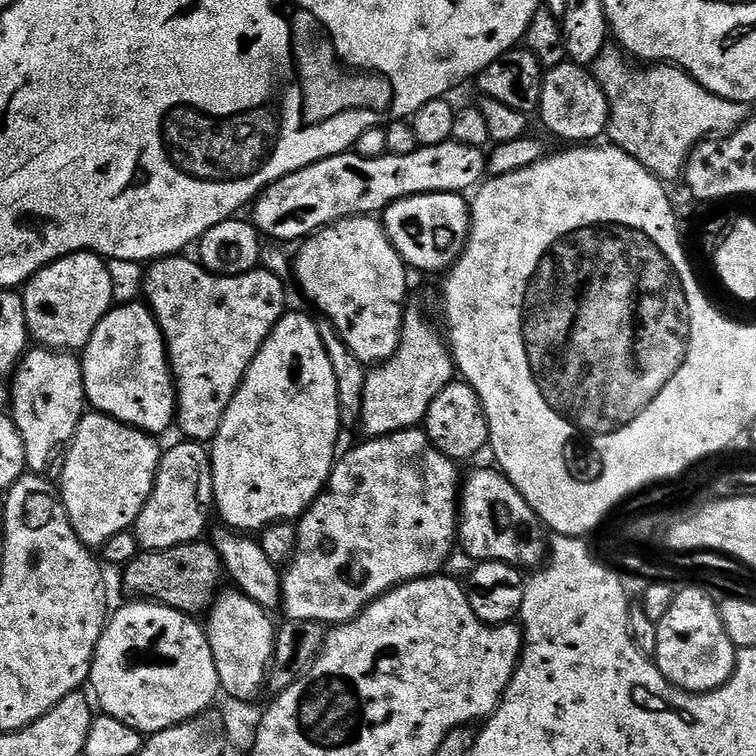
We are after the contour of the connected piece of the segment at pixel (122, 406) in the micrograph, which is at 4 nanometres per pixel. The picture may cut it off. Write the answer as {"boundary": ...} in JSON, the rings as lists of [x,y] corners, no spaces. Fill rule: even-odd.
{"boundary":[[[121,303],[98,322],[90,342],[82,350],[84,399],[103,416],[130,425],[139,432],[157,434],[173,427],[176,418],[176,386],[168,367],[168,345],[156,324],[156,317],[143,303]]]}

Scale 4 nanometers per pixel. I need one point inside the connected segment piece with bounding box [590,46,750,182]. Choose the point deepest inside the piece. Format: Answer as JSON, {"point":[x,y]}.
{"point":[657,114]}

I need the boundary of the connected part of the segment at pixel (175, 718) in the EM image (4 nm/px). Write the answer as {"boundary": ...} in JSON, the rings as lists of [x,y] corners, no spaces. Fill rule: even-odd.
{"boundary":[[[151,602],[128,603],[132,604],[111,613],[92,659],[90,688],[96,691],[99,711],[145,734],[173,728],[209,711],[220,692],[220,679],[207,631],[201,625],[199,628],[187,612]]]}

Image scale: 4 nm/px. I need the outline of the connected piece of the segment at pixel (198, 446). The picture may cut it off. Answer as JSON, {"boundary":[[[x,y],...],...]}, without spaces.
{"boundary":[[[187,438],[181,439],[181,441],[181,444],[174,445],[169,452],[167,449],[161,455],[160,469],[156,472],[156,481],[152,487],[152,492],[148,496],[148,501],[142,506],[142,510],[138,514],[134,525],[136,540],[140,544],[141,549],[149,552],[166,550],[167,548],[182,546],[183,544],[195,544],[203,537],[200,535],[203,534],[204,527],[206,527],[205,532],[209,527],[208,508],[210,512],[214,504],[212,476],[209,475],[214,468],[212,453],[203,443]]]}

